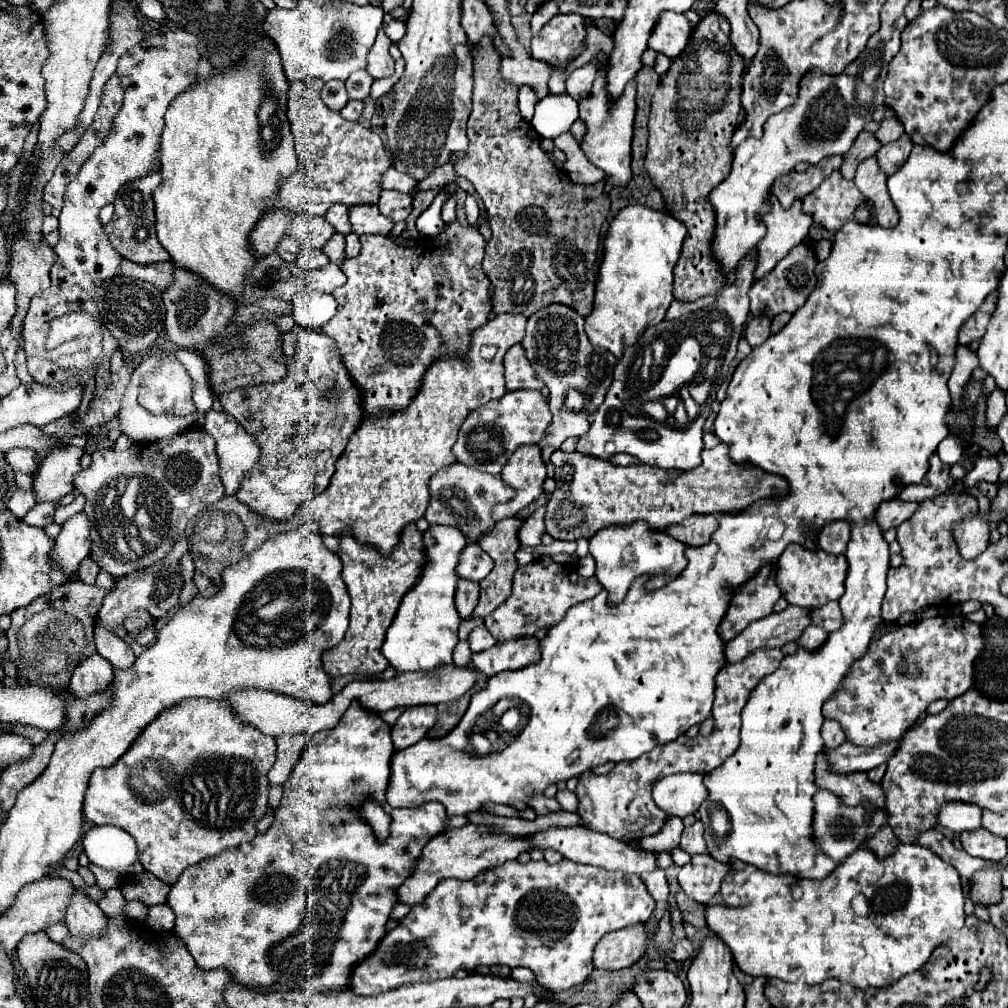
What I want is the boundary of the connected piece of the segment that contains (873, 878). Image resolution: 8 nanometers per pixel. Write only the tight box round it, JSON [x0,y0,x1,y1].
[706,844,964,988]

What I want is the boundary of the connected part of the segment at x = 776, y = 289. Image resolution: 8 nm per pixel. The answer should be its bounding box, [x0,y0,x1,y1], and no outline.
[750,244,816,318]

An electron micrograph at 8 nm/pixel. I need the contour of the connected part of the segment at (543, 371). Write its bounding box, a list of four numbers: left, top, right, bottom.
[522,304,616,448]

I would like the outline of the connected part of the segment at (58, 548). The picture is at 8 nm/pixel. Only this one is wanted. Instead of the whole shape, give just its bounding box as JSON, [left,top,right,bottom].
[52,512,90,574]

